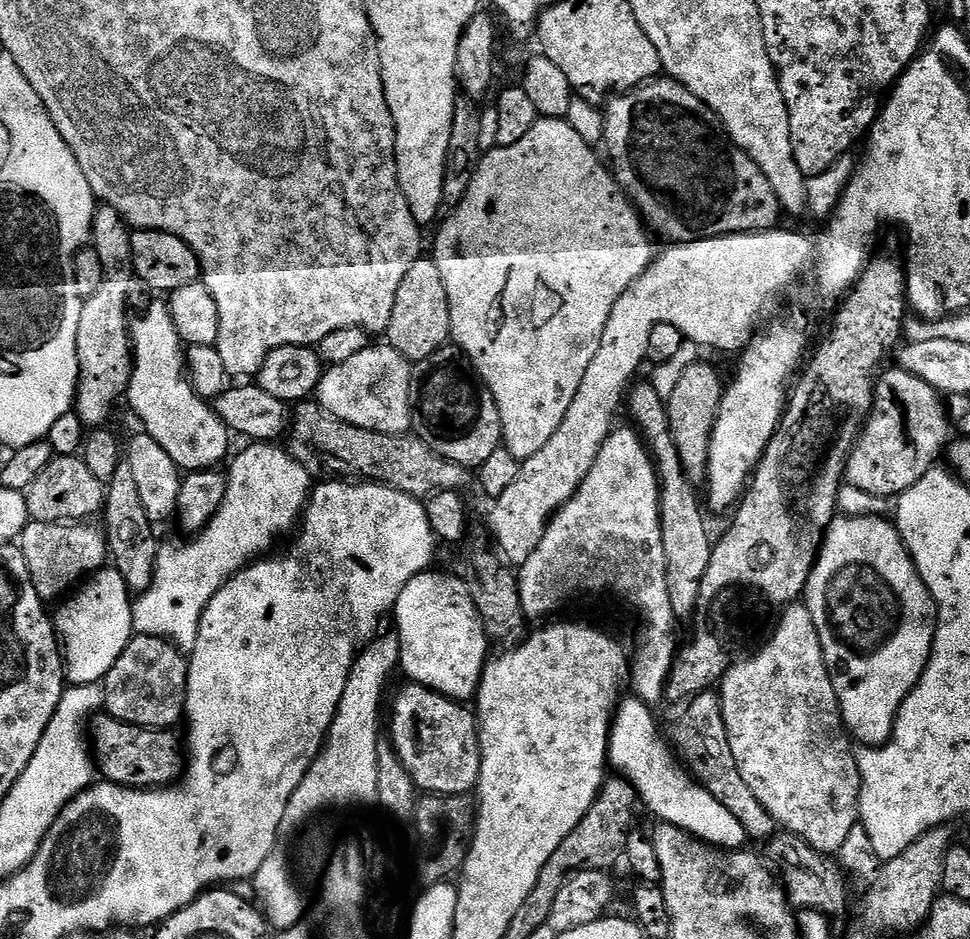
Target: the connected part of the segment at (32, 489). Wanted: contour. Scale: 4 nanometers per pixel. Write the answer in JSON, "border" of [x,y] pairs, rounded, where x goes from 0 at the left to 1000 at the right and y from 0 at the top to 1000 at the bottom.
{"border":[[[55,485],[54,491],[31,513],[25,525],[30,551],[39,557],[64,558],[67,556],[87,556],[104,544],[107,539],[109,517],[97,504],[81,485]]]}

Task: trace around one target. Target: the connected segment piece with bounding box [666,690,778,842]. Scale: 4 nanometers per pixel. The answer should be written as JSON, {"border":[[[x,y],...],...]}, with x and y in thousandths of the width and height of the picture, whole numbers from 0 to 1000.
{"border":[[[731,735],[721,737],[718,741],[712,741],[709,745],[700,751],[701,754],[693,763],[687,780],[691,785],[692,796],[696,804],[700,806],[710,823],[724,836],[757,871],[761,871],[761,876],[765,879],[765,884],[769,884],[772,896],[791,897],[801,889],[802,879],[798,870],[792,866],[773,846],[773,837],[765,833],[765,824],[761,824],[761,816],[757,812],[757,803],[753,803],[753,786],[748,782],[748,769],[744,765],[744,748],[741,736]]]}

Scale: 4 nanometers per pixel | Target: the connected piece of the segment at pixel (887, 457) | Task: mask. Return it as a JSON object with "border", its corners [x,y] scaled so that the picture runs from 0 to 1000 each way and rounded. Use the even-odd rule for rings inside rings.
{"border":[[[923,394],[916,400],[908,399],[904,404],[903,419],[899,425],[899,439],[891,450],[891,457],[887,459],[887,465],[882,468],[882,474],[874,489],[874,495],[870,502],[870,510],[873,519],[884,520],[895,528],[916,528],[923,530],[930,527],[951,505],[955,505],[970,489],[971,478],[979,471],[979,448],[977,436],[971,429],[970,419],[965,416],[951,403],[931,394]]]}

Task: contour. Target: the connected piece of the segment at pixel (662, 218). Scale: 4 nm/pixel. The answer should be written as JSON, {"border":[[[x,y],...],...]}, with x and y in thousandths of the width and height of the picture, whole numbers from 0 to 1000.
{"border":[[[677,83],[649,98],[632,101],[626,111],[621,153],[627,157],[629,182],[656,218],[665,240],[677,252],[689,256],[685,258],[709,260],[712,256],[756,251],[758,247],[790,247],[803,240],[800,237],[806,223],[794,194],[790,194],[790,185],[761,154],[743,144],[744,133],[736,117],[710,94],[692,83]]]}

